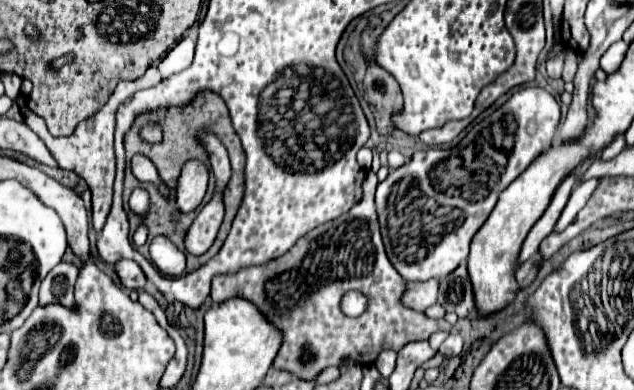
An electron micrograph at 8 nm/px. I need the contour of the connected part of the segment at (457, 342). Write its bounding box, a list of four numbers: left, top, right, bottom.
[439,332,463,358]

